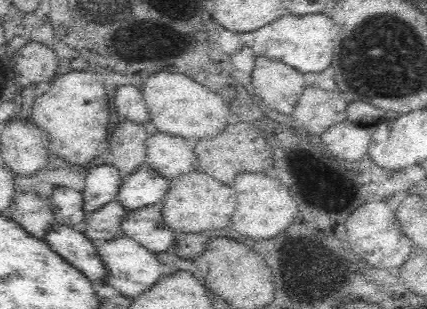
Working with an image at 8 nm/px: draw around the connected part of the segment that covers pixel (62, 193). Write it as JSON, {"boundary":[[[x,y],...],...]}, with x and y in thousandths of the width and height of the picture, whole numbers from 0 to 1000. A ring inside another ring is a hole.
{"boundary":[[[133,608],[117,650],[129,718],[185,741],[204,712],[192,625],[162,608]]]}

